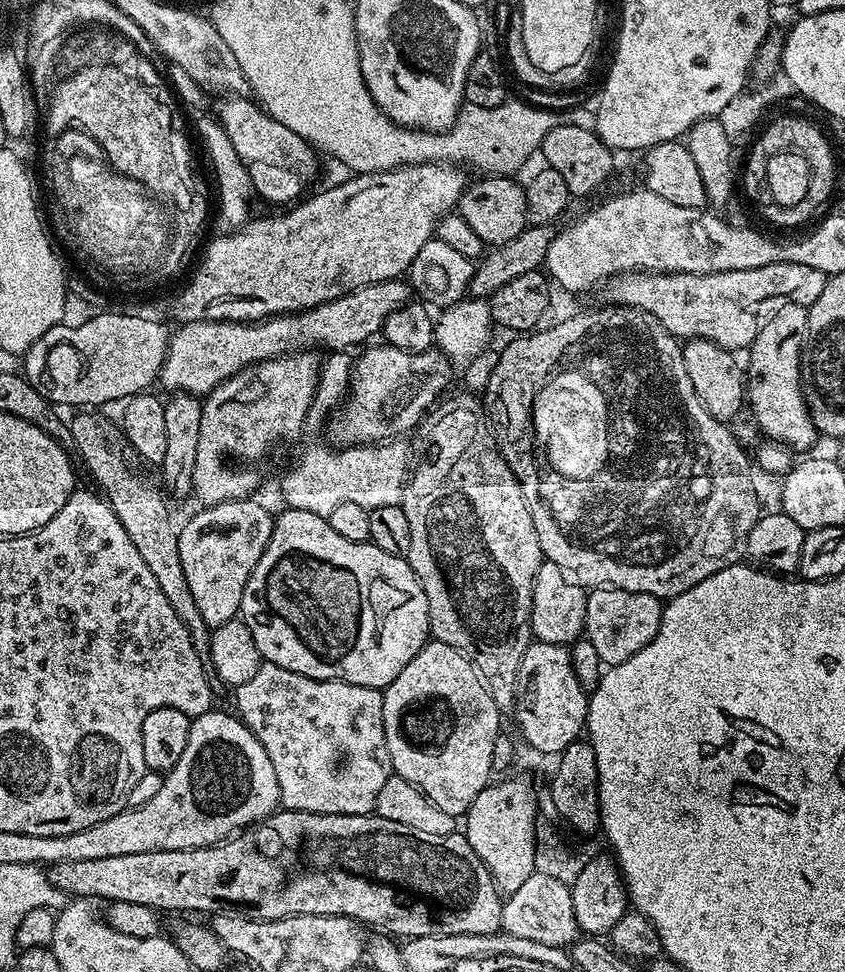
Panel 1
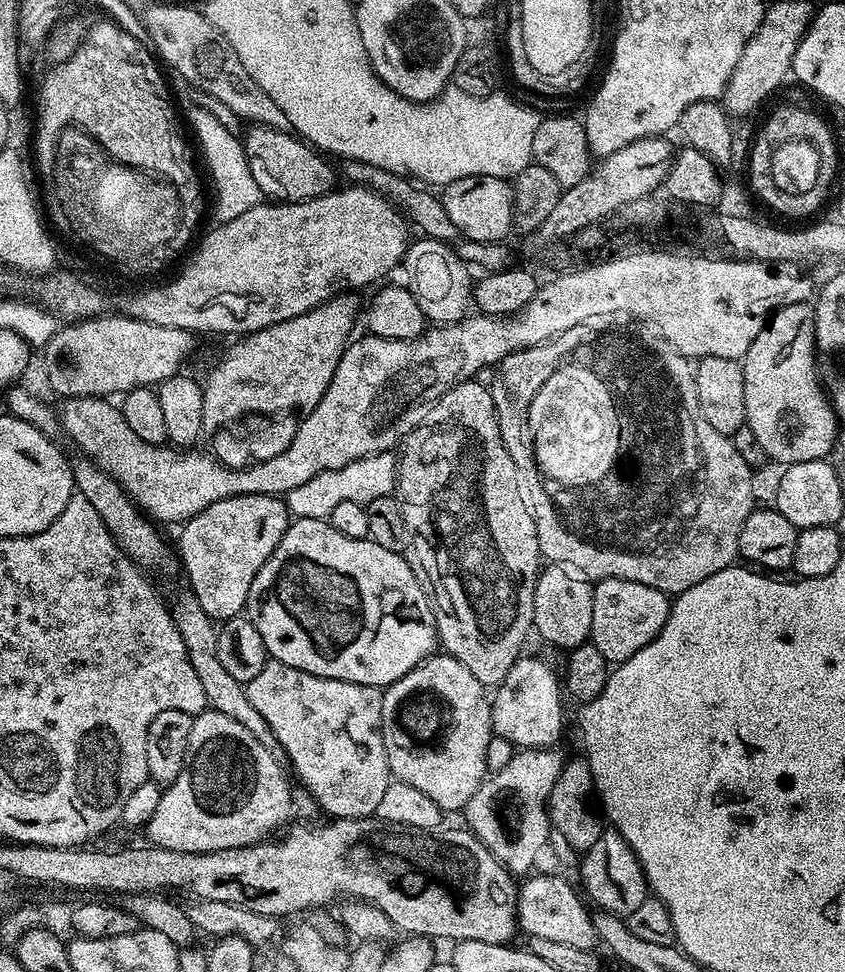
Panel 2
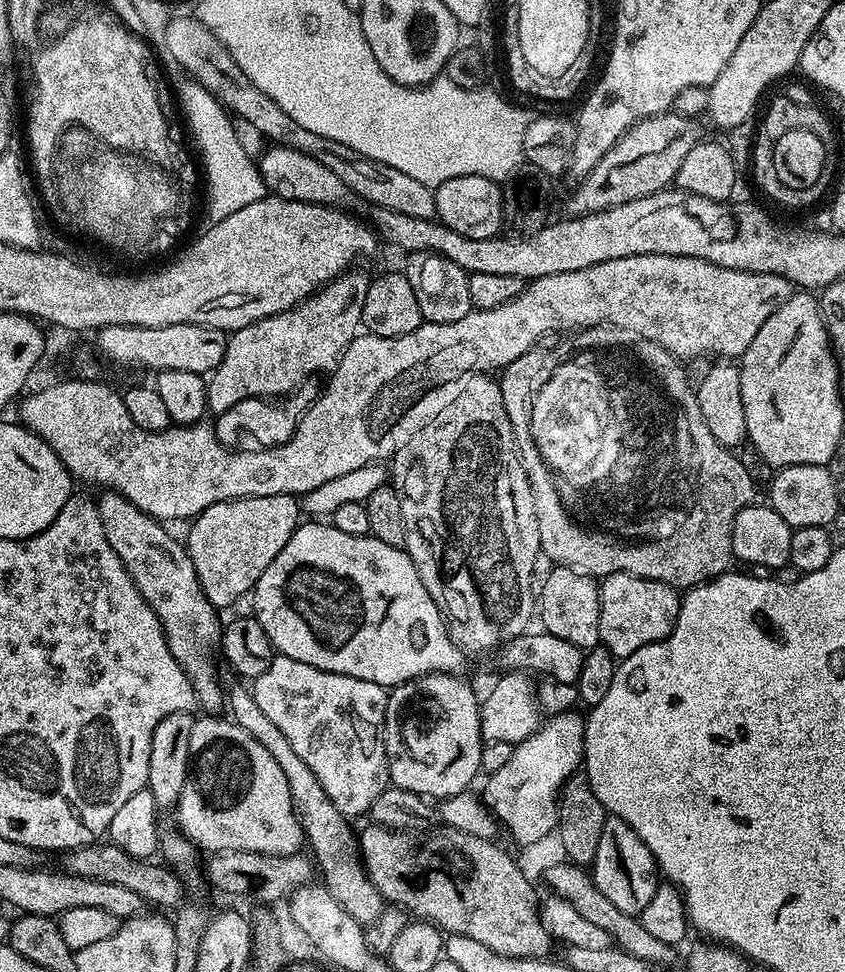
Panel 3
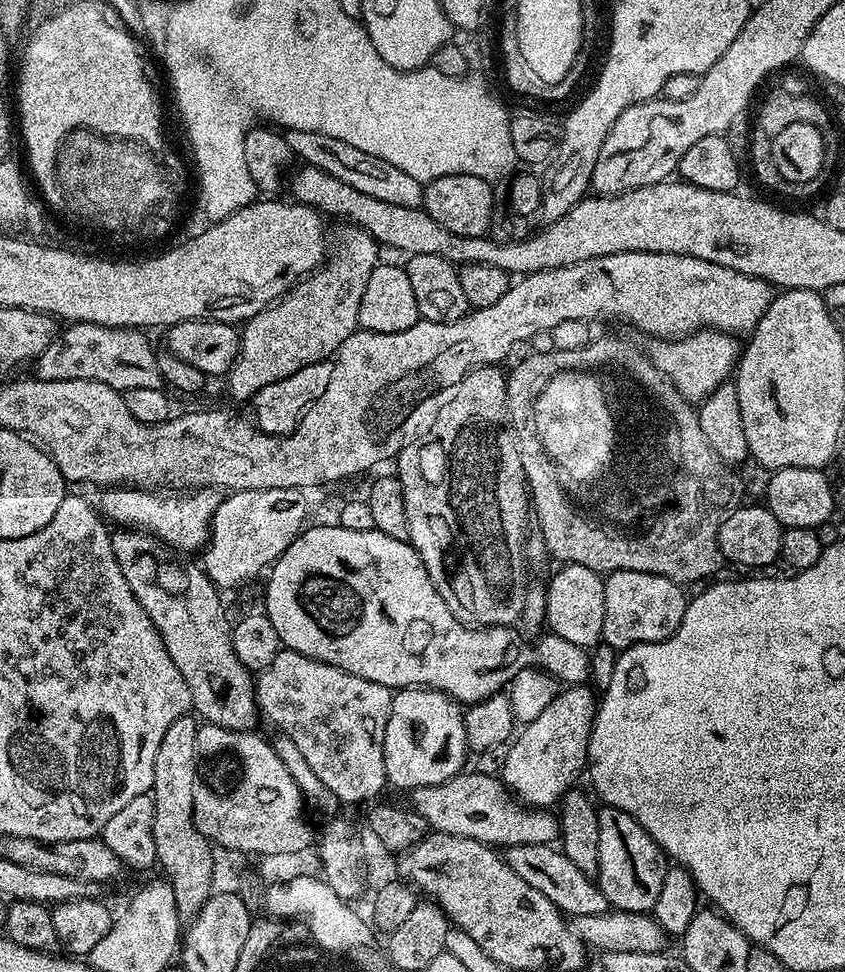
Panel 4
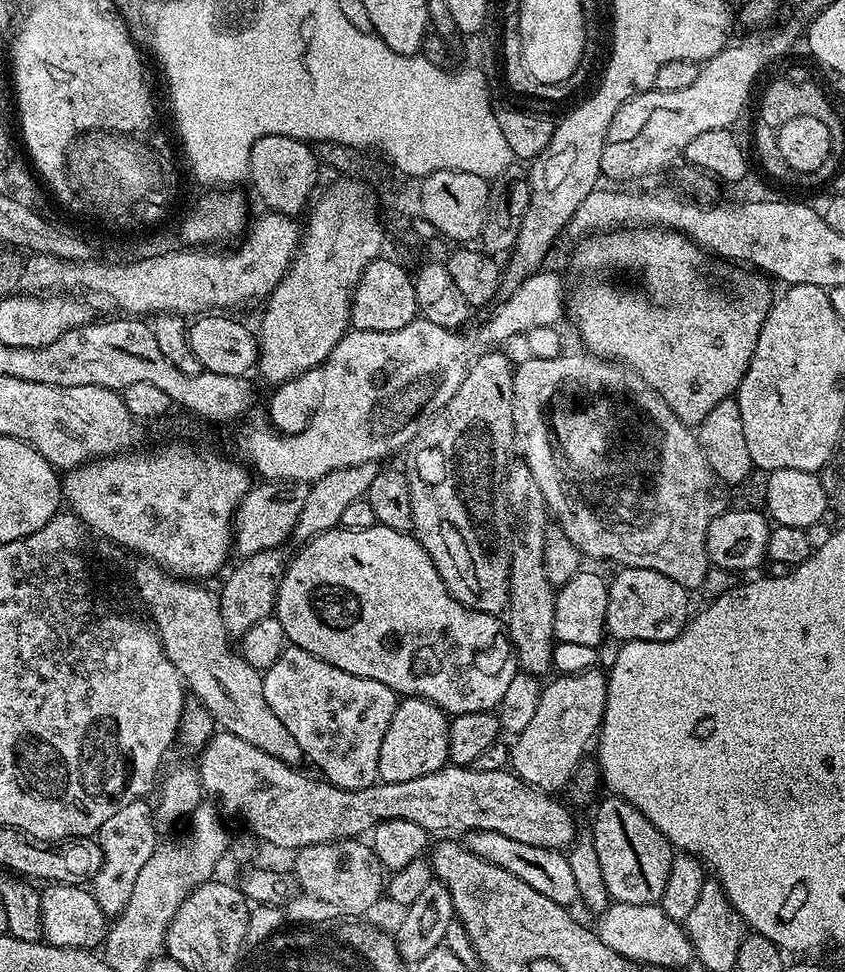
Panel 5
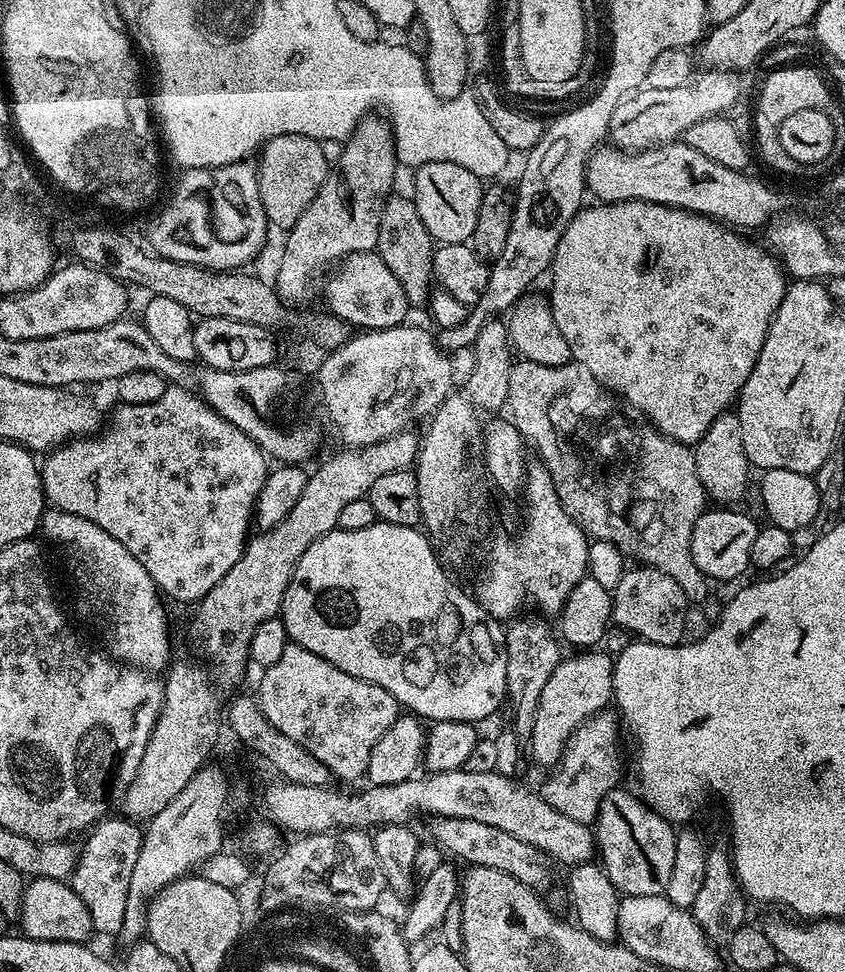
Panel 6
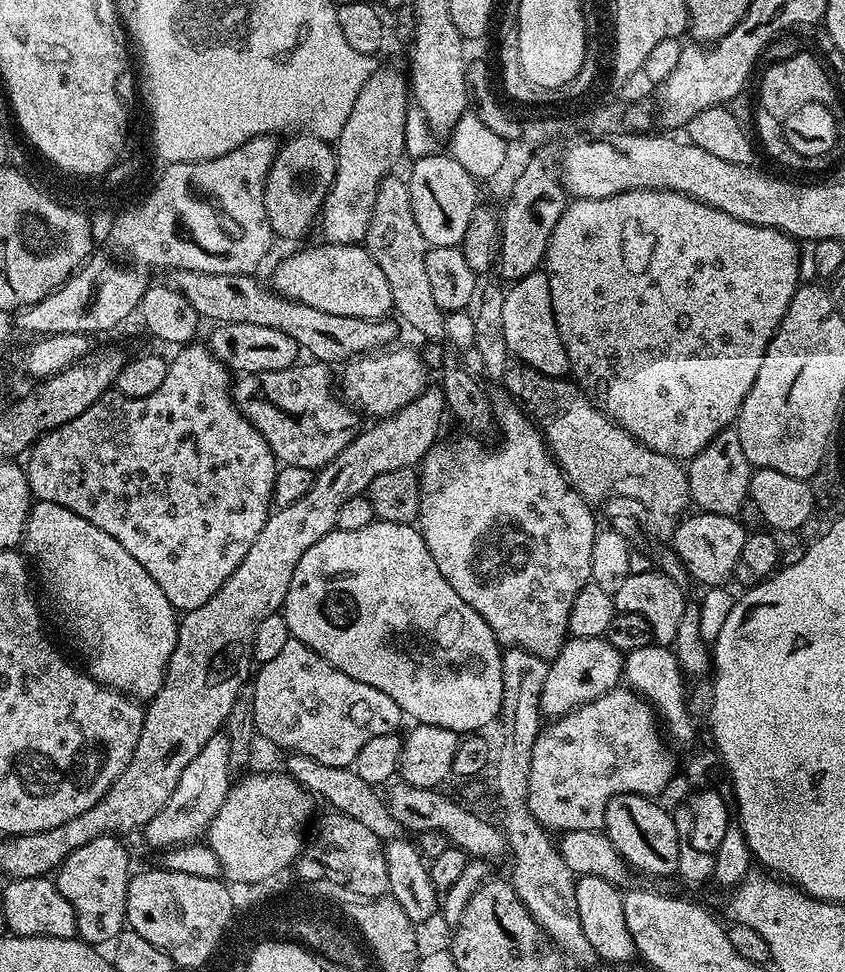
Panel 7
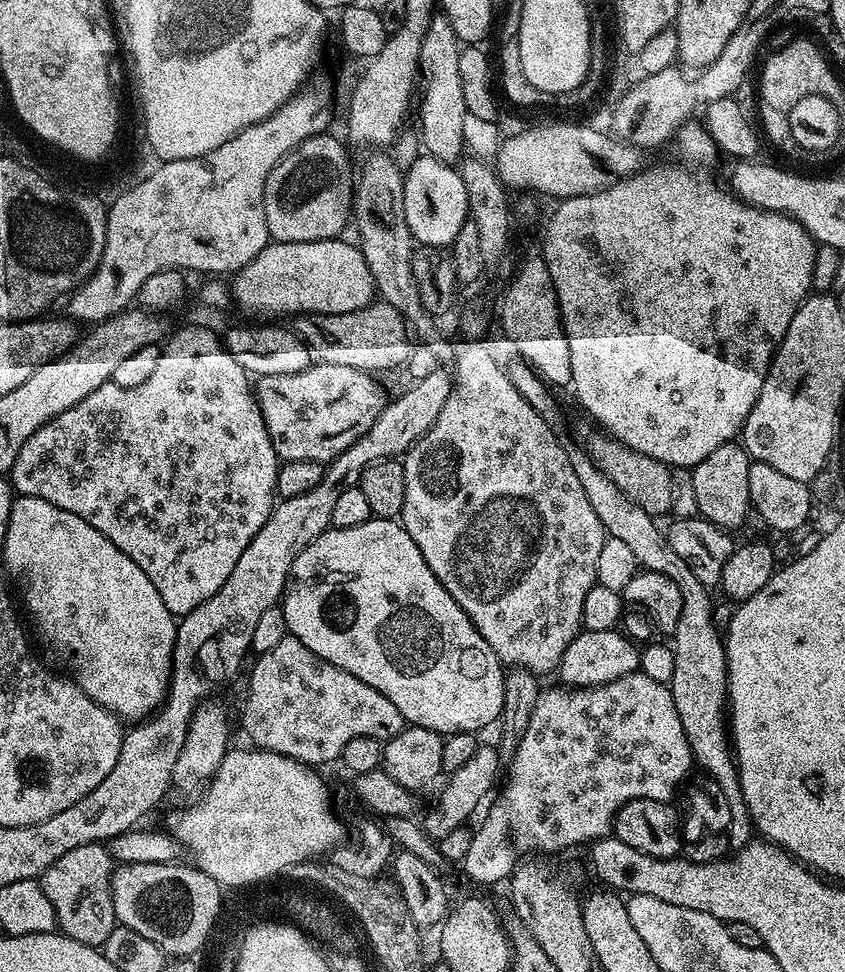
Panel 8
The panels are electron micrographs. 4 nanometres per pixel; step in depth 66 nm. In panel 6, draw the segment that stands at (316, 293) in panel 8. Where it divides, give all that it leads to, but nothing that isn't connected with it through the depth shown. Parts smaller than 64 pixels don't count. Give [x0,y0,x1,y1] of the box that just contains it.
[324,251,410,329]

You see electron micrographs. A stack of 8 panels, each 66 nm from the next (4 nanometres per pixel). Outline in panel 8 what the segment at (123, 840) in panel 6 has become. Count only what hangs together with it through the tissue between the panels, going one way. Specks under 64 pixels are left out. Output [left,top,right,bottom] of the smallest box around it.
[39,843,118,948]

